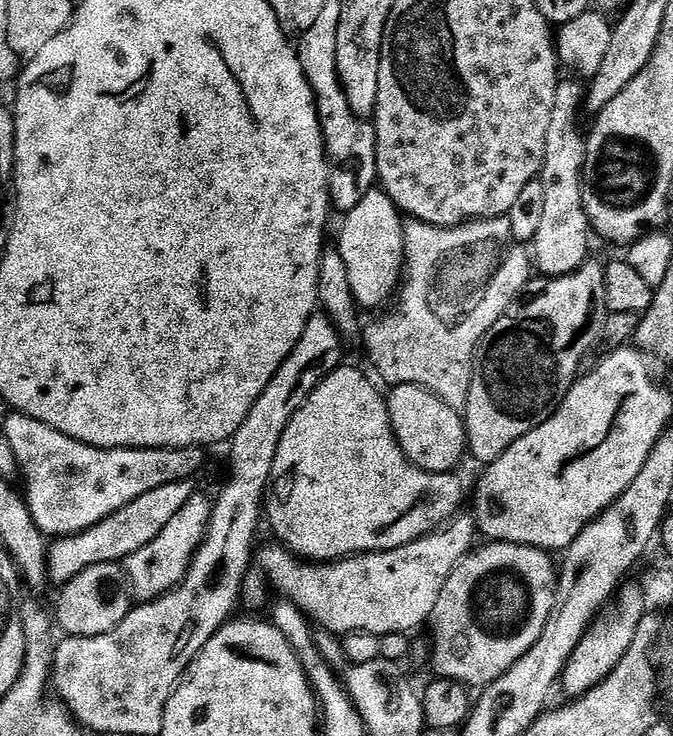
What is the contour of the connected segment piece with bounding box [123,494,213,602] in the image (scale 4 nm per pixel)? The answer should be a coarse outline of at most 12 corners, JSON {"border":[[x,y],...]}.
{"border":[[192,496],[123,561],[137,601],[183,582],[212,517]]}

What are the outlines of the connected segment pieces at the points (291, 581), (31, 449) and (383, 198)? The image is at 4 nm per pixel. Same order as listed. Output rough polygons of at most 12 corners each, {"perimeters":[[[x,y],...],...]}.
{"perimeters":[[[457,514],[394,550],[255,567],[333,634],[412,634],[477,543]],[[21,412],[2,421],[48,538],[76,536],[203,447],[95,448]],[[382,190],[340,228],[361,309],[383,309],[404,275],[405,221]]]}

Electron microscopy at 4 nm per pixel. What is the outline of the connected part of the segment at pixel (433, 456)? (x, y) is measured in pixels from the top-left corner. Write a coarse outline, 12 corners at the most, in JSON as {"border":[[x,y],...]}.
{"border":[[397,384],[390,426],[409,462],[451,473],[468,452],[463,415]]}

